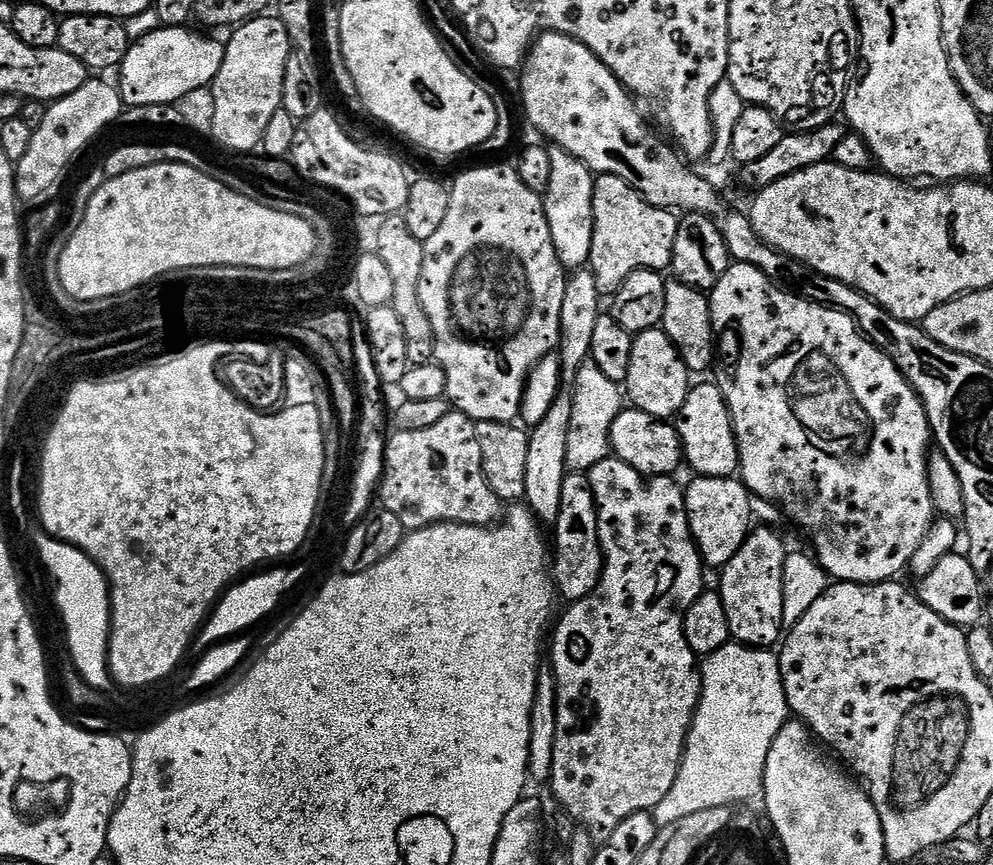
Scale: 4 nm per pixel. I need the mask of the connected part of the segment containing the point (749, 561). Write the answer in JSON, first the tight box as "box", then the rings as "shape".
{"box":[718,528,789,650],"shape":[[[758,528],[749,535],[742,550],[738,550],[738,554],[734,554],[734,558],[730,558],[730,562],[719,573],[718,593],[725,604],[731,639],[735,643],[746,644],[749,648],[768,650],[781,643],[782,633],[786,628],[784,563],[789,549],[784,548],[778,533],[771,532],[768,528]]]}

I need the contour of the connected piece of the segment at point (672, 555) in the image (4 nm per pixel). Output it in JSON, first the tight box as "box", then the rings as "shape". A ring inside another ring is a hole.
{"box":[550,458,706,842],"shape":[[[609,458],[598,462],[586,473],[592,493],[596,499],[598,514],[598,534],[600,549],[604,551],[604,573],[598,586],[586,598],[569,603],[568,613],[560,620],[556,633],[551,633],[552,661],[550,667],[556,675],[556,713],[558,714],[558,734],[554,738],[554,766],[550,787],[556,800],[573,816],[579,827],[585,828],[592,839],[603,842],[622,822],[622,818],[630,818],[630,814],[652,812],[670,794],[670,786],[674,786],[674,778],[678,778],[680,763],[684,757],[684,744],[688,740],[688,732],[692,728],[692,720],[696,717],[696,708],[700,704],[701,669],[698,667],[698,656],[687,644],[684,633],[684,616],[691,604],[705,591],[704,572],[706,565],[700,558],[700,551],[692,541],[690,522],[686,514],[684,501],[685,489],[675,484],[672,476],[644,476],[631,468],[626,462]]]}

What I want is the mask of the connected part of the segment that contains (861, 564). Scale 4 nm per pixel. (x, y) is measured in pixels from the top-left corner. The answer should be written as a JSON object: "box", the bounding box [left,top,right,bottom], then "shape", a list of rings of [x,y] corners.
{"box":[710,262,934,584],"shape":[[[732,262],[710,293],[713,333],[733,332],[740,336],[736,361],[725,372],[714,376],[714,382],[720,387],[724,401],[728,403],[728,413],[732,415],[732,429],[740,455],[739,479],[753,497],[761,496],[762,499],[777,504],[808,535],[815,559],[833,581],[846,584],[883,584],[891,581],[899,577],[896,575],[903,568],[905,571],[911,565],[912,556],[934,523],[934,505],[928,481],[930,429],[927,411],[920,395],[908,384],[907,378],[900,373],[887,354],[876,348],[860,331],[854,317],[827,303],[815,304],[812,300],[791,296],[775,286],[777,285],[761,269]]]}

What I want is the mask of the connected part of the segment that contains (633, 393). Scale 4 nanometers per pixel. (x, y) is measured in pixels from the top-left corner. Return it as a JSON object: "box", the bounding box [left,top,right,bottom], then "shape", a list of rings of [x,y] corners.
{"box":[626,327,690,420],"shape":[[[663,327],[637,332],[632,338],[630,370],[626,381],[626,396],[631,407],[641,408],[646,414],[659,420],[668,420],[680,415],[690,391],[690,373],[680,352],[664,333]]]}

